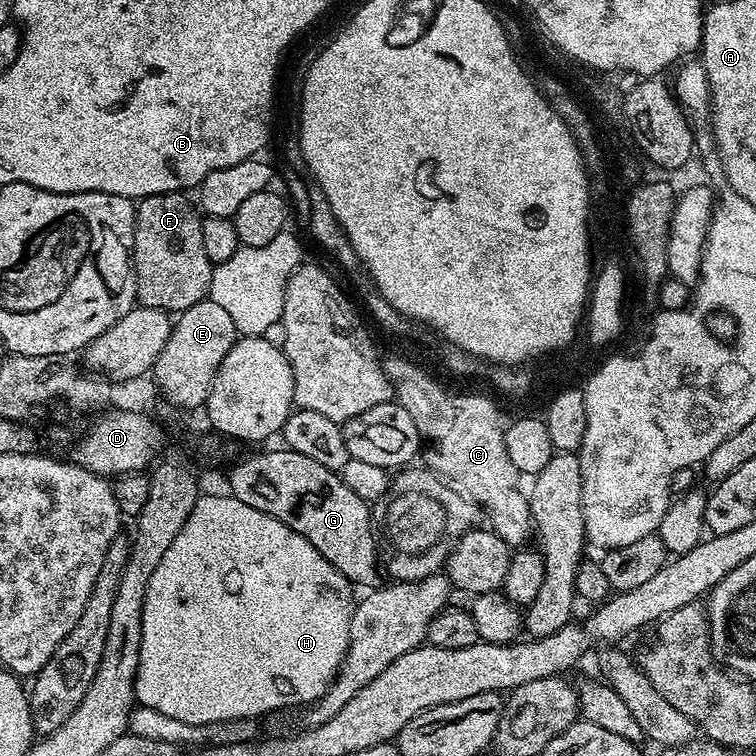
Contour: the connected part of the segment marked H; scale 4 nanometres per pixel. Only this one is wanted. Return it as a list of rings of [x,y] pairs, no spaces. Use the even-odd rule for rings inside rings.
[[[231,494],[201,495],[194,510],[190,510],[190,518],[186,518],[182,530],[178,530],[178,538],[174,538],[174,542],[170,542],[170,550],[162,554],[162,562],[158,562],[144,595],[142,646],[136,675],[137,701],[169,715],[170,718],[192,724],[260,718],[263,717],[263,712],[272,712],[275,708],[286,707],[287,704],[311,705],[327,692],[328,685],[335,680],[336,673],[340,670],[344,655],[348,653],[348,635],[354,607],[352,592],[353,585],[348,583],[346,577],[334,570],[334,566],[330,566],[330,562],[326,562],[326,558],[322,558],[322,554],[318,554],[318,550],[314,550],[314,546],[310,546],[310,542],[306,542],[302,534],[278,522],[278,518],[262,510],[254,510],[254,506],[246,506],[246,502],[238,502],[238,498]]]

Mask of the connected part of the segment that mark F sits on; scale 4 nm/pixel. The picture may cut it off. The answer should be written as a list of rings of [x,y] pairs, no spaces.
[[[178,192],[145,196],[136,204],[136,229],[132,239],[132,270],[136,274],[136,298],[145,308],[179,314],[190,306],[209,299],[214,265],[206,258],[202,246],[204,220],[197,205],[187,200],[187,195]]]

